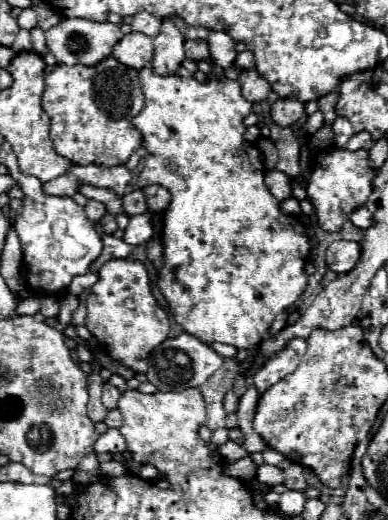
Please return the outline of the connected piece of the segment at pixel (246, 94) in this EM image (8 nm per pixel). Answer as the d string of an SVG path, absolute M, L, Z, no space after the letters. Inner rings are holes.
M255 68L241 72L241 76L237 80L241 84L241 90L243 90L241 94L245 100L249 100L249 102L267 100L269 92L271 92L271 84Z

